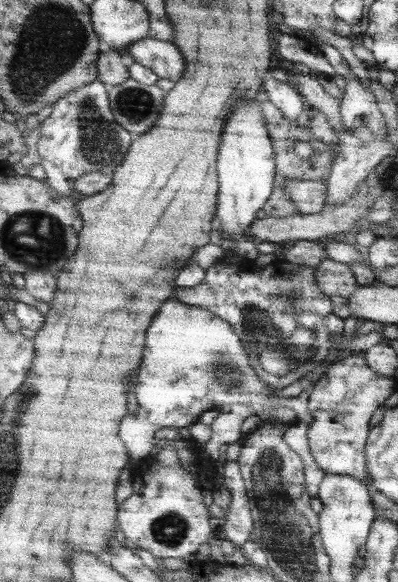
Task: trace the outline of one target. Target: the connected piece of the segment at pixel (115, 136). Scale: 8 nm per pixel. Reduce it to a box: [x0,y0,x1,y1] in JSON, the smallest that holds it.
[37,79,134,180]

